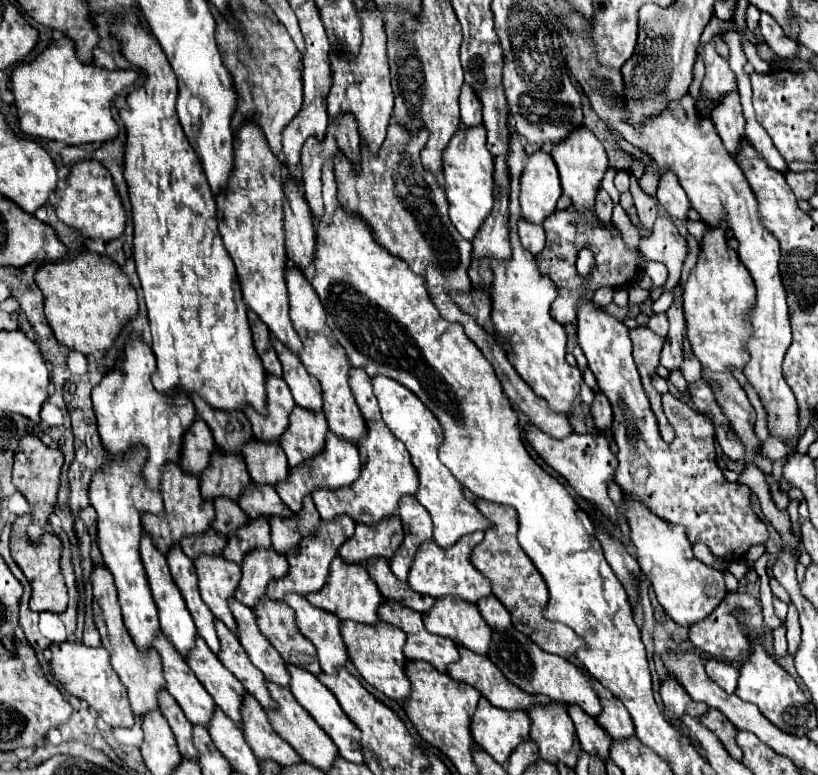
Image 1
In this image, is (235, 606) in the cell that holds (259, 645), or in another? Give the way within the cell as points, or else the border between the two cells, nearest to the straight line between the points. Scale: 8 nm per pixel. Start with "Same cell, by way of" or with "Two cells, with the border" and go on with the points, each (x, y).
Same cell, by way of (243, 626)

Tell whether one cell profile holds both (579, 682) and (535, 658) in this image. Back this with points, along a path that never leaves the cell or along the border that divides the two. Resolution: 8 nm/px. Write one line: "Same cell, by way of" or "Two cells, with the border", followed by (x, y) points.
Same cell, by way of (572, 671), (561, 663)

